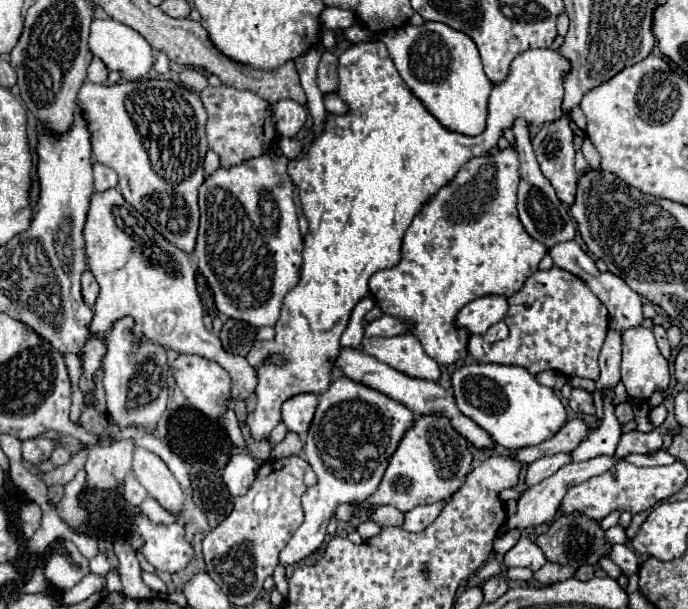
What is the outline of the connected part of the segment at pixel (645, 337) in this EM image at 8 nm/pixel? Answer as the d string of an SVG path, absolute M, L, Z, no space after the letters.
M636 326L624 332L624 342L622 342L622 382L628 388L628 396L648 400L654 392L660 392L662 388L668 386L670 382L670 372L668 372L668 362L660 354L652 330L644 326Z

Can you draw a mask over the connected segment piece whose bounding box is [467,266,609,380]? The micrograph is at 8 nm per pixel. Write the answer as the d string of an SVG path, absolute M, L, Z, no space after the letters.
M550 268L550 270L536 270L524 286L510 296L508 300L510 310L504 318L504 322L510 326L510 336L506 340L485 344L480 335L471 335L468 341L468 352L484 364L514 364L526 368L530 374L538 374L542 370L556 370L564 376L582 376L582 378L598 378L598 356L602 342L606 338L609 328L609 313L606 306L590 292L590 288L576 278L574 274L562 270L562 268Z

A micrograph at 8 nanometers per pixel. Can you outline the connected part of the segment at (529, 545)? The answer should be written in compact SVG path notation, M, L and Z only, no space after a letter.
M520 536L516 546L506 552L504 564L508 568L510 566L524 566L524 568L530 568L530 570L538 570L540 566L546 564L546 556L536 546L536 542L532 542L528 536Z

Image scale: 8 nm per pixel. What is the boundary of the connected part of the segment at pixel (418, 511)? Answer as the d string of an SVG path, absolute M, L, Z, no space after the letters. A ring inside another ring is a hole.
M436 502L430 506L416 506L404 514L402 528L406 532L422 532L428 524L434 522L436 514L440 514L442 508L444 508L444 502Z

